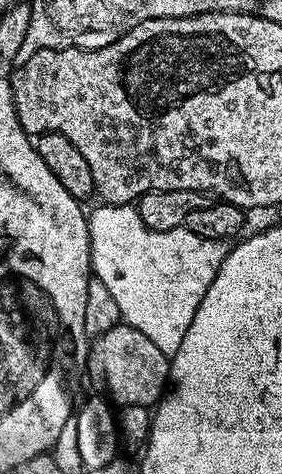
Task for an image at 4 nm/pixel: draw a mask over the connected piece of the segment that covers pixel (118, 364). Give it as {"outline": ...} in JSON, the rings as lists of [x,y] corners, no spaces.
{"outline":[[[121,322],[110,332],[91,341],[86,363],[86,374],[90,376],[97,393],[103,394],[113,405],[126,406],[157,405],[167,389],[171,377],[169,355],[155,347],[138,329]]]}

